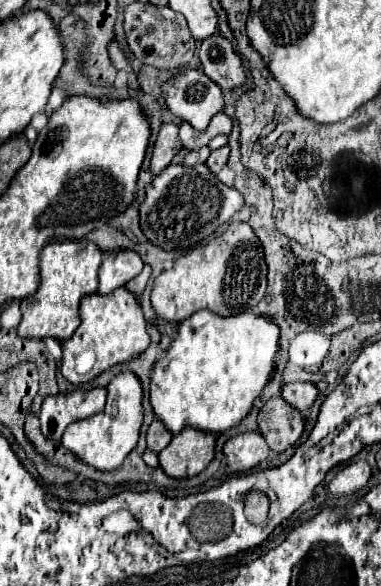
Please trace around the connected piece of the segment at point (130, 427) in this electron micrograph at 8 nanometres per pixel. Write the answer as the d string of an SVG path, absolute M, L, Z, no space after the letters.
M131 372L117 374L107 386L107 404L101 412L91 418L69 424L61 444L71 450L81 462L97 468L97 470L117 470L125 456L137 446L139 428L143 424L143 390L141 382Z

